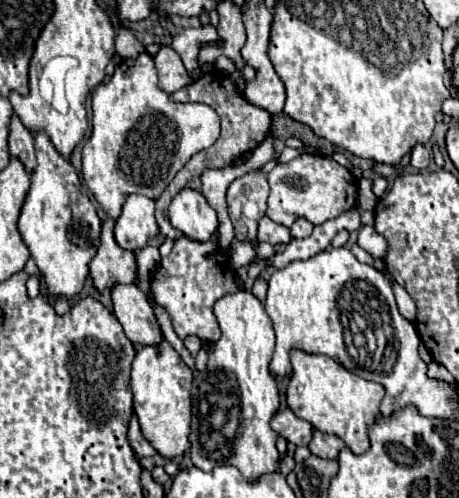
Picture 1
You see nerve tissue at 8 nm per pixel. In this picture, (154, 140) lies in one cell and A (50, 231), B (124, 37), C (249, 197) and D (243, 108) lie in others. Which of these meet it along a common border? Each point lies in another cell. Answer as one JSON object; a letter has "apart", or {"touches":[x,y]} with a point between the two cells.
{"A":{"touches":[86,188]},"B":{"touches":[135,57]},"C":"apart","D":{"touches":[201,149]}}

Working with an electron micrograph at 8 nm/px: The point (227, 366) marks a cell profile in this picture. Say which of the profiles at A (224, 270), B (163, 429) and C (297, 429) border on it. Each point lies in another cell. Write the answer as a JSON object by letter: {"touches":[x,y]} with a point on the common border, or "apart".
{"A":{"touches":[214,314]},"B":{"touches":[191,411]},"C":{"touches":[270,425]}}

